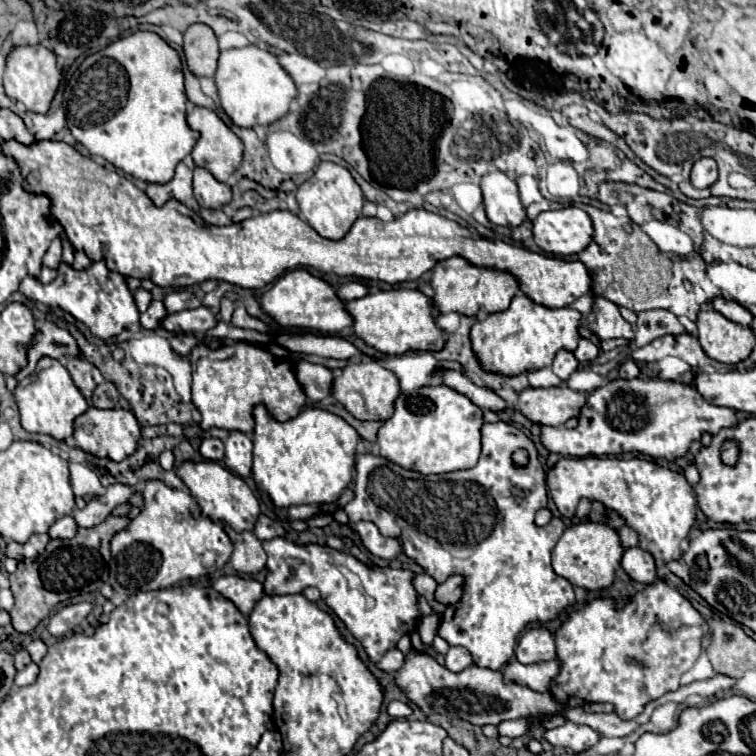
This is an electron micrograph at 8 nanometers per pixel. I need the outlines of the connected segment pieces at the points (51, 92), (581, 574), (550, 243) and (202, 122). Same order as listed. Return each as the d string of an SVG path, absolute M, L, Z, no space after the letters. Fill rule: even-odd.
M19 46L13 48L9 58L7 58L7 68L5 68L5 92L9 98L15 98L27 106L29 112L41 112L45 114L57 94L57 88L61 84L61 72L57 68L57 58L51 50L45 46Z
M585 522L585 524L575 524L569 526L563 536L559 538L557 546L553 548L553 570L567 578L573 586L585 588L589 592L605 590L613 584L615 572L621 568L621 558L623 558L623 544L617 534L609 524L605 522Z
M577 206L547 210L533 220L535 244L547 254L577 254L591 242L591 234L591 218Z
M197 106L187 116L187 122L193 130L201 132L191 152L195 164L207 168L219 182L227 182L243 158L241 138L237 138L237 134L209 108Z

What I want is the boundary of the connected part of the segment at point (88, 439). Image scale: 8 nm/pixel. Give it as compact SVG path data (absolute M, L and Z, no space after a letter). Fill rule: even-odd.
M89 408L85 414L81 414L75 420L75 446L85 450L87 454L93 454L97 458L111 458L115 462L125 460L127 456L135 454L141 442L141 424L137 422L135 414L131 410L99 410Z

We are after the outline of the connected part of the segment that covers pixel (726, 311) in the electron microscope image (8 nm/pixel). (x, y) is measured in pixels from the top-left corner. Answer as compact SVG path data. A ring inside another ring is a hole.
M715 298L711 300L711 304L715 306L717 312L721 312L725 318L741 324L741 326L749 326L753 322L753 314L749 314L749 310L745 306L741 306L739 302L733 300L725 300L725 298Z

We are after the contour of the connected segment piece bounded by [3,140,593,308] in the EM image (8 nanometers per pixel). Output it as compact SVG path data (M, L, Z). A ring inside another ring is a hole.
M15 140L3 144L3 152L17 160L21 166L25 188L35 194L47 194L51 198L51 218L61 222L65 234L75 250L85 250L91 260L105 260L109 270L121 272L131 278L149 278L161 288L187 288L191 284L203 280L221 280L241 288L263 288L275 282L287 270L295 270L301 266L311 266L325 274L337 276L359 276L367 280L383 280L387 284L399 284L407 280L417 280L425 272L429 272L435 262L447 260L451 256L463 256L475 266L499 268L517 276L521 290L537 304L549 308L571 306L577 298L589 294L593 290L593 278L583 262L579 260L563 260L557 256L537 254L523 246L513 246L503 240L489 240L481 236L473 236L467 228L451 222L439 214L427 212L423 208L409 210L403 216L383 222L379 218L357 218L351 230L341 240L329 240L319 236L309 222L301 220L297 214L289 210L273 210L267 214L257 214L249 220L235 222L229 226L209 226L195 210L187 208L183 202L169 200L165 206L155 206L153 200L135 186L135 182L127 176L119 176L113 168L107 168L95 162L83 150L69 146L65 142L39 140L33 146L19 144Z

